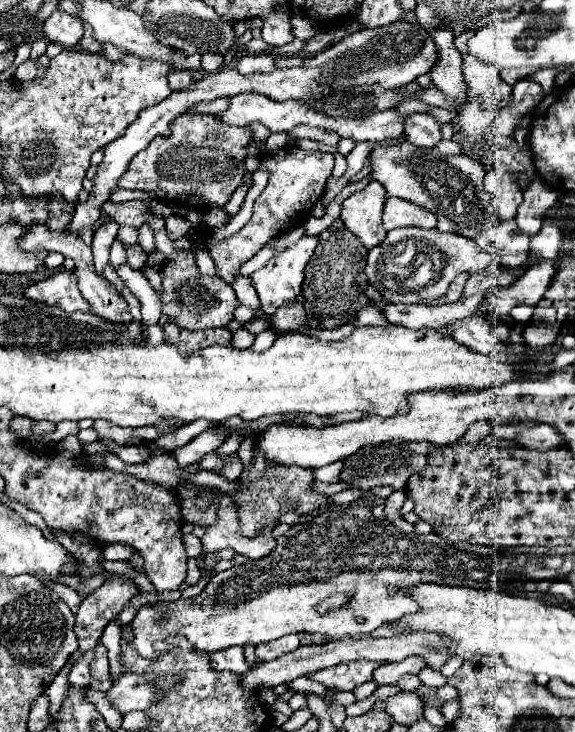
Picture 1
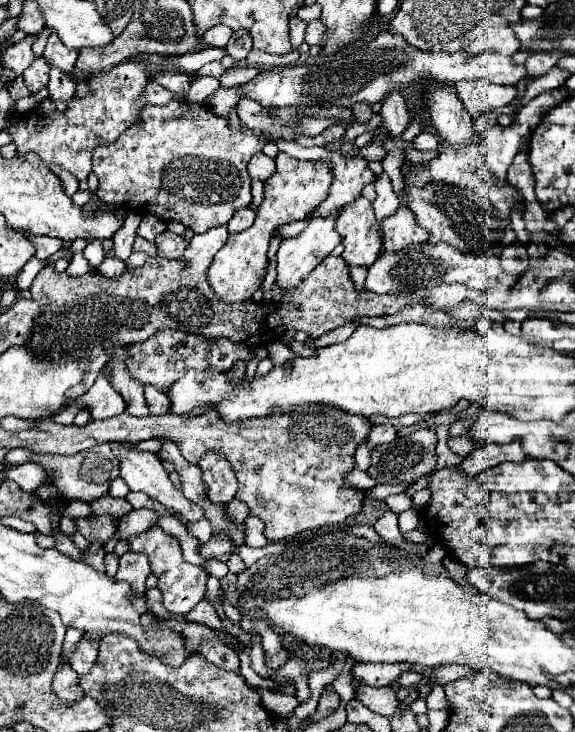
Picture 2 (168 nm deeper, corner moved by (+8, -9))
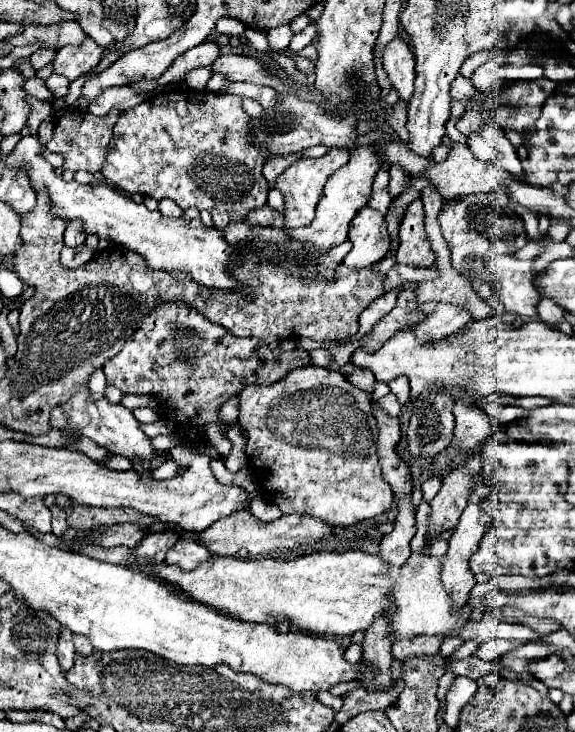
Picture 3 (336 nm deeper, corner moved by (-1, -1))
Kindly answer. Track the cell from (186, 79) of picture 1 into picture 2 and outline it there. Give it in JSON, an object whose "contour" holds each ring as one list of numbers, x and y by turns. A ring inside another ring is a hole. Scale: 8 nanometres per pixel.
{"contour":[[150,80,142,92,142,98,148,102,148,104,166,104,168,100,174,100,174,92,162,88,158,82]]}

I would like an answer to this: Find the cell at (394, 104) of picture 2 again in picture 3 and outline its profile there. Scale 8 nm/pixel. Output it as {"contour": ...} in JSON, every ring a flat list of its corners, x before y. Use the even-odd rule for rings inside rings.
{"contour":[[395,38,383,52,383,66,391,80,391,86,397,90,399,100,407,102,413,94,413,80,415,80,415,60,409,46]]}

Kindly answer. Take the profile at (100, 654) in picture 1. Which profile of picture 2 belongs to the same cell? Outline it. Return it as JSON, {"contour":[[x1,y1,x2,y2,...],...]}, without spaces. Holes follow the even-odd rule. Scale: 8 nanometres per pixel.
{"contour":[[82,638,76,648,70,652,70,666,72,670,76,670,78,676,88,674,88,670,94,666,98,658,98,642]]}

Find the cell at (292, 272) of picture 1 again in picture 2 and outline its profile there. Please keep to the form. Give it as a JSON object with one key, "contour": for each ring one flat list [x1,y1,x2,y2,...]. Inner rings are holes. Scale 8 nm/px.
{"contour":[[338,212,336,214,330,214,330,216,314,216,314,218,308,220,308,226,298,236,284,238,282,240,280,250,276,254,276,258,278,258,278,278,276,278,276,284,282,290,292,288,292,286,298,286,300,280,308,272,312,272,316,268,316,264,320,264,340,244,340,236,334,230,336,218,338,218]]}

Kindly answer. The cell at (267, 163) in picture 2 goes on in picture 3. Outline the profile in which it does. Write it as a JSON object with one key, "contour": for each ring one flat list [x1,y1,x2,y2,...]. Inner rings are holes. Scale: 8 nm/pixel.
{"contour":[[287,154,287,156,277,156,277,158,269,158,263,166,263,176,269,180,269,182,275,182,275,178,287,168,291,166,295,160,299,158,299,154]]}

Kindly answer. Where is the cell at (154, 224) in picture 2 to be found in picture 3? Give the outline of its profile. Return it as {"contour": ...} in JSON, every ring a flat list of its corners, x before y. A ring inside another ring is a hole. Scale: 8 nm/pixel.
{"contour":[[161,200,159,202,159,212,163,216,169,216,169,218,181,218,183,216,183,210,173,200]]}

